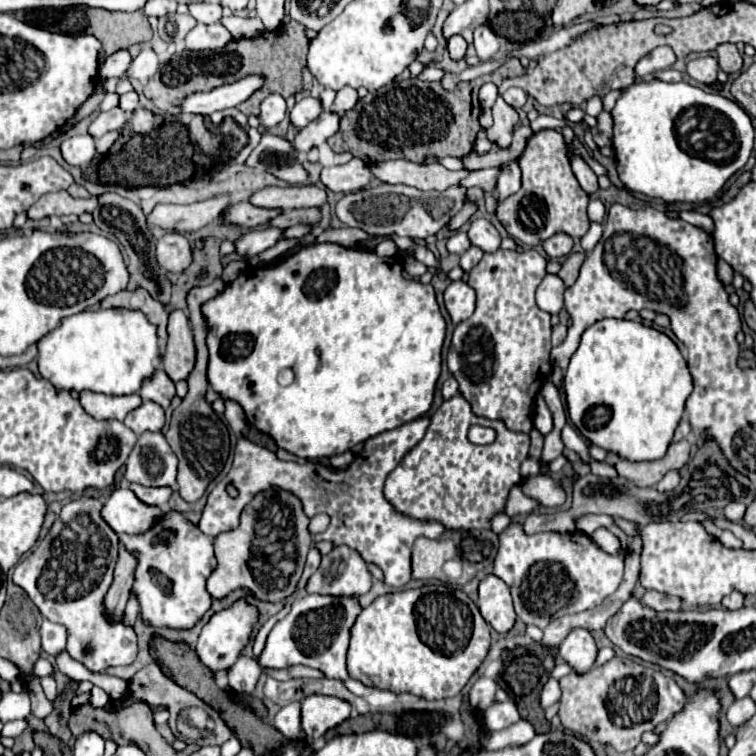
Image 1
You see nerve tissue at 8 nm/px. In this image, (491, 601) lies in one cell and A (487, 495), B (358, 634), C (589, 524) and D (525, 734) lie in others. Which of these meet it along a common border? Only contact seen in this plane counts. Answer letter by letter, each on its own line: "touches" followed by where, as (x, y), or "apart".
A: apart
B: touches (483, 617)
C: apart
D: apart

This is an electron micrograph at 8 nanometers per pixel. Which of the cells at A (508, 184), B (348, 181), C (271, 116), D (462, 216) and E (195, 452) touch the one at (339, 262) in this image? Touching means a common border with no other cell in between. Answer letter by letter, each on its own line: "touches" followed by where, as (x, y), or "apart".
A: apart
B: apart
C: apart
D: apart
E: touches (207, 335)

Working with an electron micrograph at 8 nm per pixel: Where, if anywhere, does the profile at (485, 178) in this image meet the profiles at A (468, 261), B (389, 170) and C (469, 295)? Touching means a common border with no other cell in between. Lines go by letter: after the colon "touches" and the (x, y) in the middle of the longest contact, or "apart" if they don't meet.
A: apart
B: touches (463, 177)
C: apart

